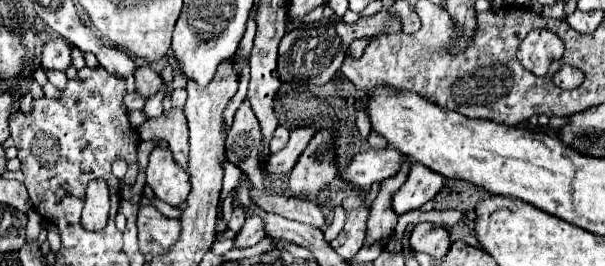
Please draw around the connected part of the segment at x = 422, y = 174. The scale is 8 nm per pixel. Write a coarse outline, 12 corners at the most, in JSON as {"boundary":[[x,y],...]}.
{"boundary":[[414,162],[392,210],[406,214],[442,190],[444,176]]}

